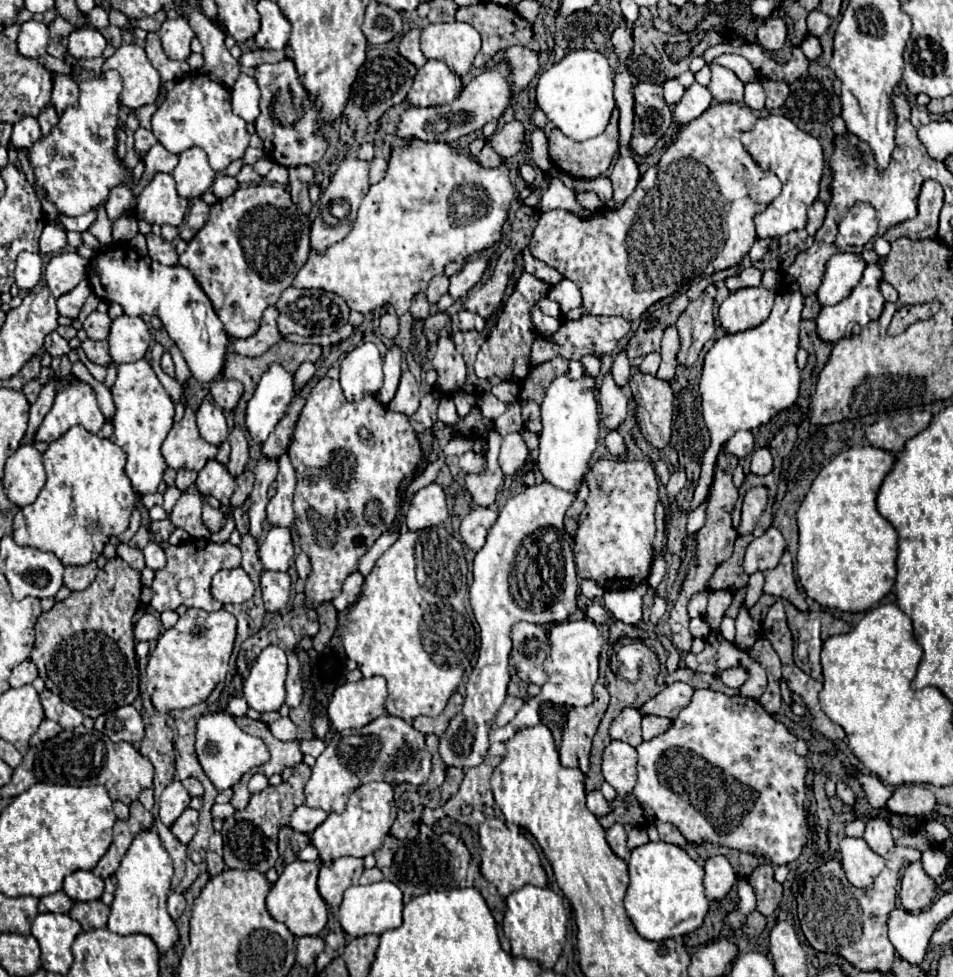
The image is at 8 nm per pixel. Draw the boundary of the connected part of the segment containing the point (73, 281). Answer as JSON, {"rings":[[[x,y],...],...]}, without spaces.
{"rings":[[[58,252],[48,262],[44,276],[50,292],[58,298],[74,290],[88,276],[88,262],[76,252]]]}

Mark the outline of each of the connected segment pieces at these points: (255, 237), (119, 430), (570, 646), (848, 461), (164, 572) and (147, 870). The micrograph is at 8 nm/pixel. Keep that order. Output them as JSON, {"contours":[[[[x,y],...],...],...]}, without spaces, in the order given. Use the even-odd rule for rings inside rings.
{"contours":[[[[242,184],[232,196],[218,200],[210,208],[208,222],[200,232],[188,242],[184,254],[180,254],[180,264],[192,268],[198,284],[210,298],[224,330],[230,338],[252,336],[262,320],[262,312],[274,306],[278,296],[292,284],[298,270],[304,266],[310,254],[310,220],[308,216],[292,204],[290,194],[278,184]]],[[[144,358],[132,364],[118,366],[118,376],[112,386],[112,396],[116,404],[116,414],[112,418],[114,434],[110,436],[110,440],[116,446],[120,446],[128,456],[126,476],[132,480],[132,488],[138,496],[156,494],[166,470],[160,446],[174,424],[174,402],[158,382],[150,362]]],[[[588,618],[578,620],[578,622],[562,622],[560,626],[556,624],[548,632],[548,638],[552,644],[552,652],[544,662],[544,670],[548,672],[550,680],[542,686],[542,690],[536,698],[530,698],[530,702],[524,704],[524,708],[516,714],[516,718],[510,724],[492,732],[492,736],[490,736],[492,742],[496,742],[496,740],[506,742],[508,738],[512,738],[516,734],[516,728],[536,724],[538,708],[542,702],[554,702],[554,704],[566,704],[566,706],[590,706],[594,702],[592,688],[598,682],[598,658],[600,658],[600,650],[604,644],[604,636],[598,630],[598,626]]],[[[848,448],[820,470],[798,514],[798,580],[820,606],[844,612],[874,608],[894,586],[898,532],[876,510],[876,496],[894,456],[874,448]]],[[[188,540],[178,546],[168,546],[166,548],[166,558],[168,564],[166,568],[156,572],[154,584],[152,584],[152,600],[150,606],[156,612],[164,610],[176,610],[178,606],[188,606],[188,608],[202,608],[202,610],[220,610],[222,604],[212,598],[210,594],[210,580],[218,570],[232,570],[240,566],[240,548],[222,542],[216,544],[212,540]]],[[[144,828],[136,834],[134,842],[130,844],[126,856],[120,862],[120,868],[116,870],[116,880],[118,884],[114,902],[110,906],[108,928],[124,936],[132,932],[148,934],[156,942],[158,950],[164,954],[178,940],[178,930],[166,910],[166,896],[170,892],[172,880],[172,858],[168,856],[154,828]]]]}

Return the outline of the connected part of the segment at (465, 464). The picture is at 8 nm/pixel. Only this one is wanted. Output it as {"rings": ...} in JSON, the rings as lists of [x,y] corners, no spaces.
{"rings":[[[466,452],[460,456],[460,466],[464,472],[480,472],[484,462],[480,460],[480,456],[476,452]]]}

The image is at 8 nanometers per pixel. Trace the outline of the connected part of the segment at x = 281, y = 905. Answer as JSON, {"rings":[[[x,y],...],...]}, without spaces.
{"rings":[[[296,860],[292,864],[288,864],[266,898],[266,908],[268,908],[270,916],[274,920],[286,924],[294,936],[314,936],[328,922],[328,904],[324,902],[324,898],[318,892],[318,886],[316,886],[318,870],[320,870],[320,866],[316,862]]]}

